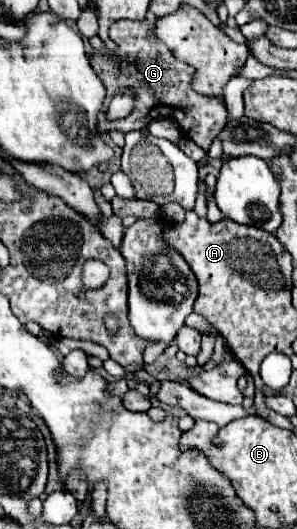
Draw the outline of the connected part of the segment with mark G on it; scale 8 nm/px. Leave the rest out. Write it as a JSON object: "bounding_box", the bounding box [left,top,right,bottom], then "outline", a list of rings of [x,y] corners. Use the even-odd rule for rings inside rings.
{"bounding_box":[89,19,227,151],"outline":[[[147,19],[145,21],[117,21],[109,29],[109,37],[117,43],[117,53],[111,53],[107,49],[91,51],[91,55],[89,55],[91,67],[99,75],[99,79],[103,81],[103,85],[107,89],[103,107],[97,117],[97,131],[107,133],[107,131],[119,129],[123,133],[129,133],[129,131],[145,129],[157,117],[169,117],[169,119],[177,121],[181,133],[187,139],[195,141],[201,149],[207,151],[211,147],[213,139],[217,137],[217,133],[227,123],[227,109],[221,101],[195,93],[191,89],[191,79],[193,79],[195,69],[191,65],[185,65],[183,61],[177,61],[173,57],[173,53],[165,47],[165,43],[161,43],[159,39],[147,41],[149,33],[155,35],[155,29],[147,23]],[[121,87],[123,89],[131,87],[137,91],[137,107],[127,119],[107,121],[105,107],[113,99],[113,93],[121,91]]]}

